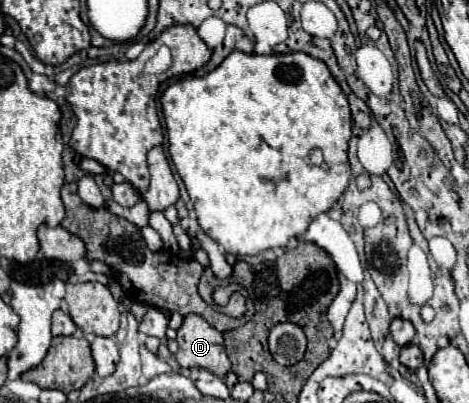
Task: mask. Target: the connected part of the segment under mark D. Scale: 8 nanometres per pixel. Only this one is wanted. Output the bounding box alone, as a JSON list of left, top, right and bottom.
[177,314,231,376]

